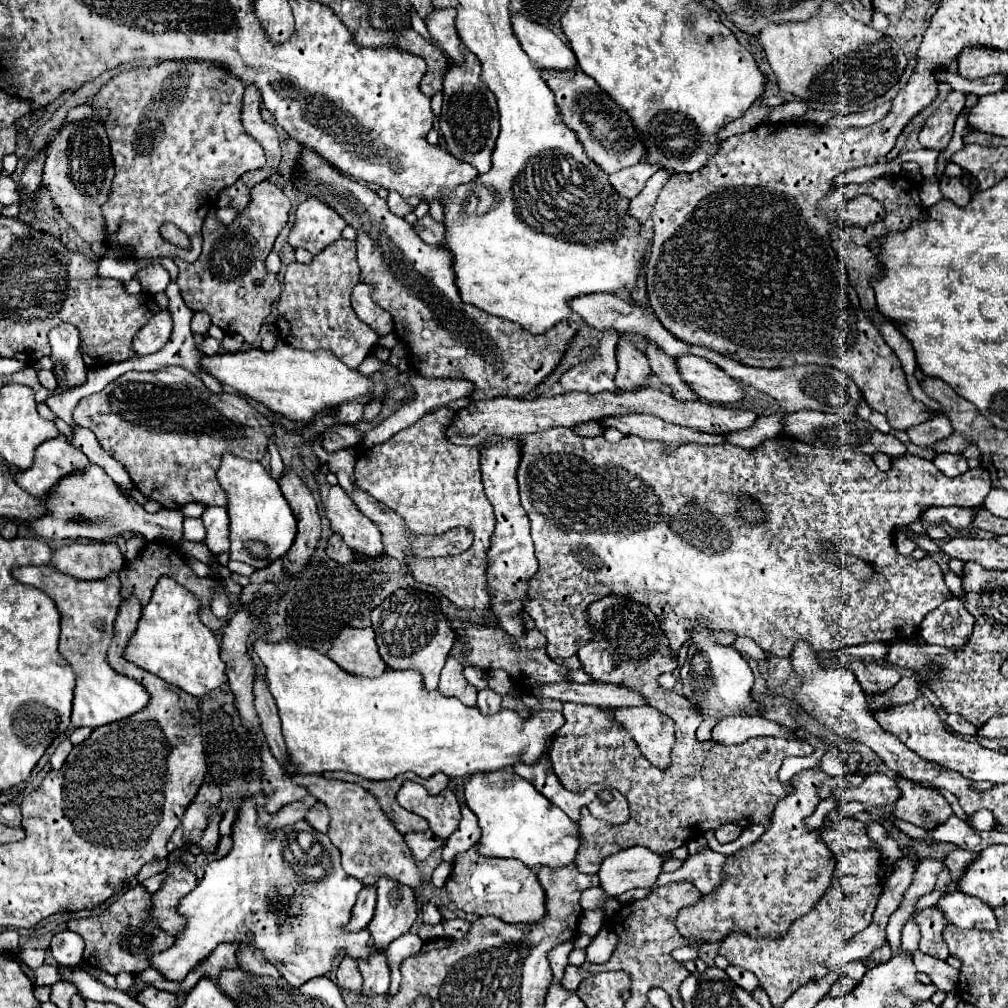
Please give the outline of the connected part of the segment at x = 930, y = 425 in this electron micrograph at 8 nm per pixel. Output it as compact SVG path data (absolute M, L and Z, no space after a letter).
M933 413L931 421L917 425L915 429L907 429L907 435L911 439L911 443L925 447L925 449L933 449L933 445L937 441L943 441L951 435L951 423L945 415L941 413Z

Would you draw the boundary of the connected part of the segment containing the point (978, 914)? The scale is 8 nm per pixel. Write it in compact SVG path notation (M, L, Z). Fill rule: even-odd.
M949 893L943 895L935 909L939 909L949 925L963 929L995 929L993 909L987 909L983 901L975 901L975 897L967 897L965 893Z

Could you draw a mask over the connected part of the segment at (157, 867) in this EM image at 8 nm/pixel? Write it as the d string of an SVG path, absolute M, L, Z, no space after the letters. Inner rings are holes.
M167 859L151 861L151 863L147 863L147 865L143 865L143 867L141 867L141 871L139 871L139 875L137 875L137 881L139 881L139 883L143 883L145 879L149 879L149 877L153 877L153 875L161 873L165 867L167 867Z

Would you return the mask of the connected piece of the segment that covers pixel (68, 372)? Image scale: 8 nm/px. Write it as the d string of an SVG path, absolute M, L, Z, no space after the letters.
M59 325L49 333L53 373L59 387L79 387L87 381L87 365L79 351L79 333L73 325Z

